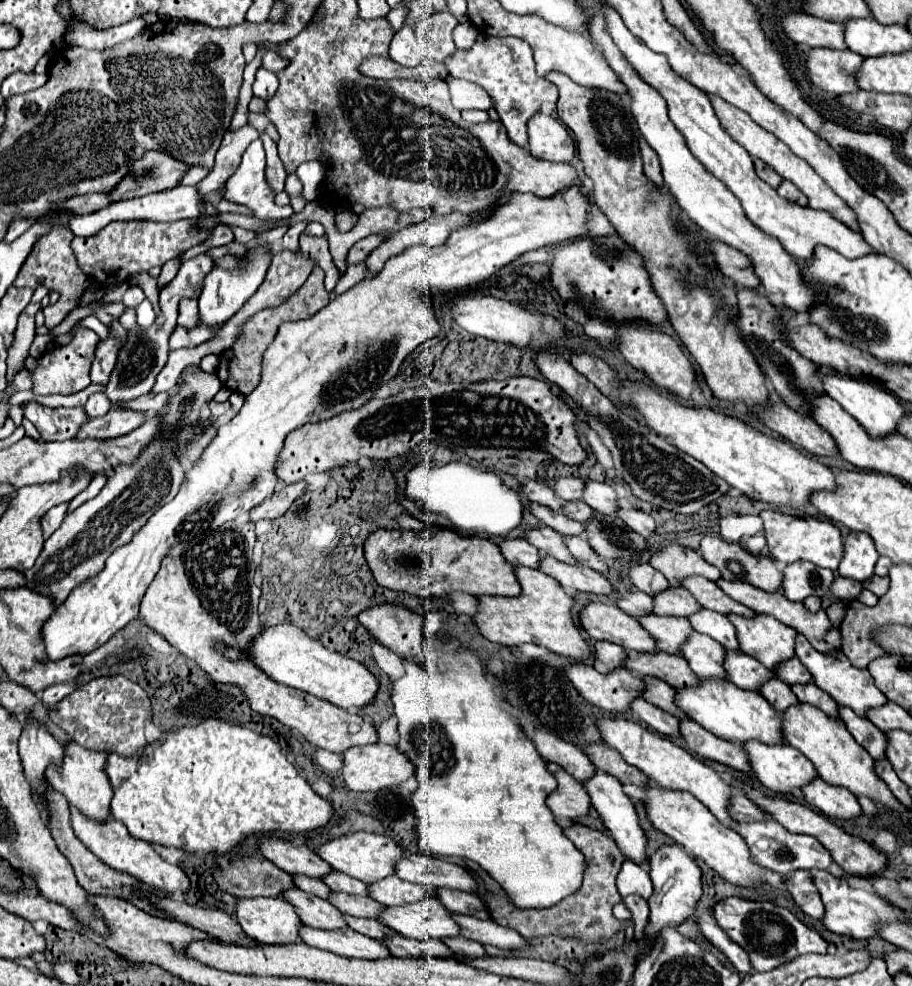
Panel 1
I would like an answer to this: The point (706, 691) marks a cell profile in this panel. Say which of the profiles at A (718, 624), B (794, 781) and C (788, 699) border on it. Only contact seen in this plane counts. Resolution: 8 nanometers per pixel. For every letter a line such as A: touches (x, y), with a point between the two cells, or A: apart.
A: apart
B: touches (762, 741)
C: touches (769, 703)

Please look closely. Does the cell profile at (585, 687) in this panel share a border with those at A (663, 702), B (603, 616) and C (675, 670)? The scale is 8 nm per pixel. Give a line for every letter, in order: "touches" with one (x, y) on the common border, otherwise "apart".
A: touches (642, 686)
B: apart
C: touches (633, 671)

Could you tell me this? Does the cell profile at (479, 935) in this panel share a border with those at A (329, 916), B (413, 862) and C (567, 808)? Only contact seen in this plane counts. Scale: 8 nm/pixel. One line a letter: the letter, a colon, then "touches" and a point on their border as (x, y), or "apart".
A: apart
B: apart
C: apart

